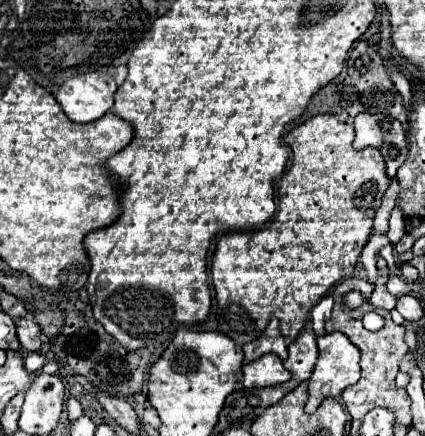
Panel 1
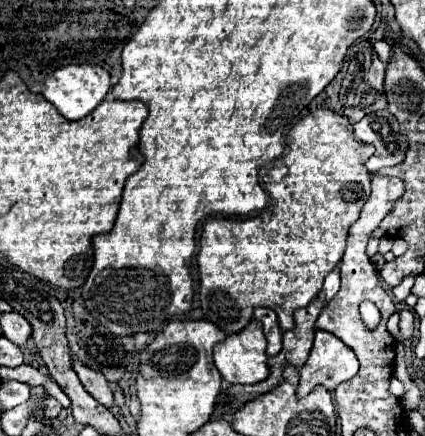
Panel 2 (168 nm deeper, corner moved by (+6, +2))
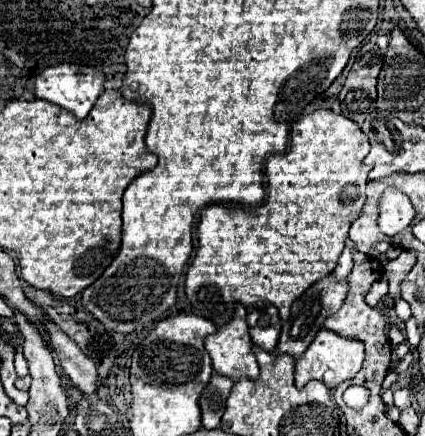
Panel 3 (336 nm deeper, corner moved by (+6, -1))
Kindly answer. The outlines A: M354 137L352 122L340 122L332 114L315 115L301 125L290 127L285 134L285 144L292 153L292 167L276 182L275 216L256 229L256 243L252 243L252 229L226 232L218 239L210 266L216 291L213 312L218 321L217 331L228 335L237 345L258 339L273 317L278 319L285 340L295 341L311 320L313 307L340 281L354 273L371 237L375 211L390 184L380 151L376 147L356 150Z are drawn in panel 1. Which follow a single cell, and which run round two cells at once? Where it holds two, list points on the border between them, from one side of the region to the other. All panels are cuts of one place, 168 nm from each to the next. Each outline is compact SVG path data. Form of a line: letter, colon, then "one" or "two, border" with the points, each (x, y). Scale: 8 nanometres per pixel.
A: one

